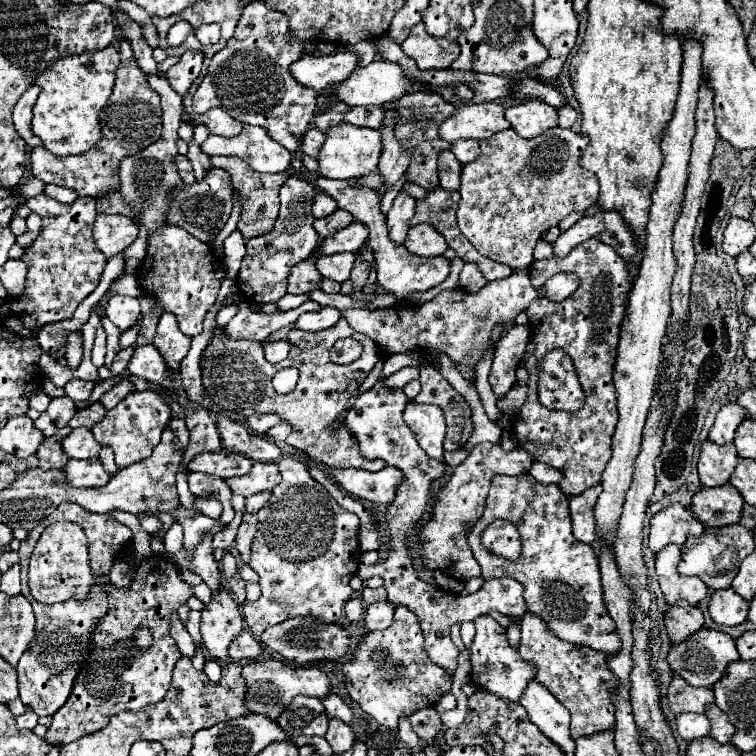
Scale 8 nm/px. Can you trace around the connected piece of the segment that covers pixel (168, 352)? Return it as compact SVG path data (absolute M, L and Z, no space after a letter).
M168 312L162 314L160 324L158 324L158 332L156 332L156 338L154 338L154 346L162 354L166 366L172 372L178 372L182 358L190 350L190 338L180 332L176 316L170 316Z

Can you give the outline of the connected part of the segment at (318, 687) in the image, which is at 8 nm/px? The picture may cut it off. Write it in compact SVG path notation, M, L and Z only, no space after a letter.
M254 660L242 668L242 676L246 680L248 692L246 692L246 708L256 714L264 714L270 720L276 720L284 706L290 704L290 700L298 694L324 698L330 694L330 680L324 672L318 668L292 668L278 660Z

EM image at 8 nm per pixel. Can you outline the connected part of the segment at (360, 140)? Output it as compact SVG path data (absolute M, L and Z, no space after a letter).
M338 124L328 128L326 132L326 142L322 144L318 152L318 174L322 178L332 178L332 180L350 180L350 178L360 178L368 176L380 158L382 152L382 142L380 142L380 132L372 128L360 128L360 126L350 126L350 124Z

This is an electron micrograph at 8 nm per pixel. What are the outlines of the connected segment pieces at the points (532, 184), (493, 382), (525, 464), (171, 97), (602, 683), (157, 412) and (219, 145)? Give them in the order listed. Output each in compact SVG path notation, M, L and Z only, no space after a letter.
M560 126L542 132L532 140L520 138L512 128L496 132L494 136L480 140L480 156L466 164L462 170L460 186L460 208L458 208L458 228L474 244L474 248L492 258L494 262L508 264L512 270L526 270L532 264L534 244L542 234L558 226L558 222L576 210L586 210L598 200L598 180L592 172L580 168L580 154L588 146L588 138L574 130L564 130Z
M512 326L498 342L494 350L494 364L490 370L490 386L496 396L504 396L516 382L516 368L526 350L530 338L528 326Z
M478 444L470 456L454 470L450 480L444 484L444 488L436 494L434 506L432 506L432 520L418 530L420 534L420 558L422 564L428 570L442 570L444 574L464 580L474 578L480 574L480 566L476 564L476 558L472 556L472 550L468 546L468 532L480 520L486 504L486 496L490 490L490 480L494 474L508 472L510 476L526 474L532 466L530 454L517 446L512 451L506 452L498 444Z
M146 74L146 78L148 78L150 88L154 92L158 92L158 96L160 96L160 106L164 112L164 128L162 128L162 136L158 142L148 146L144 152L138 152L136 156L130 156L120 162L120 182L122 182L120 194L136 210L138 224L142 224L150 232L154 232L160 224L164 224L164 214L166 214L168 202L170 202L168 200L170 190L182 186L182 180L176 172L174 162L172 162L172 156L178 152L176 140L178 140L178 126L182 122L182 98L170 88L170 84L164 76L148 76Z
M526 612L520 620L521 640L518 652L524 660L538 666L536 680L542 682L560 704L564 704L572 716L570 734L572 738L590 736L604 730L614 730L616 718L612 708L612 692L620 684L612 672L608 672L606 656L588 646L576 646L556 638L547 623L539 616Z
M154 390L130 392L130 396L126 396L116 408L106 412L106 416L92 428L92 434L98 442L110 446L116 454L116 464L120 468L126 468L152 454L152 450L160 442L160 436L162 436L164 428L168 426L170 418L172 418L170 406Z
M248 124L236 137L208 136L202 150L208 156L238 156L256 172L286 172L292 160L292 154L274 142L264 128Z

